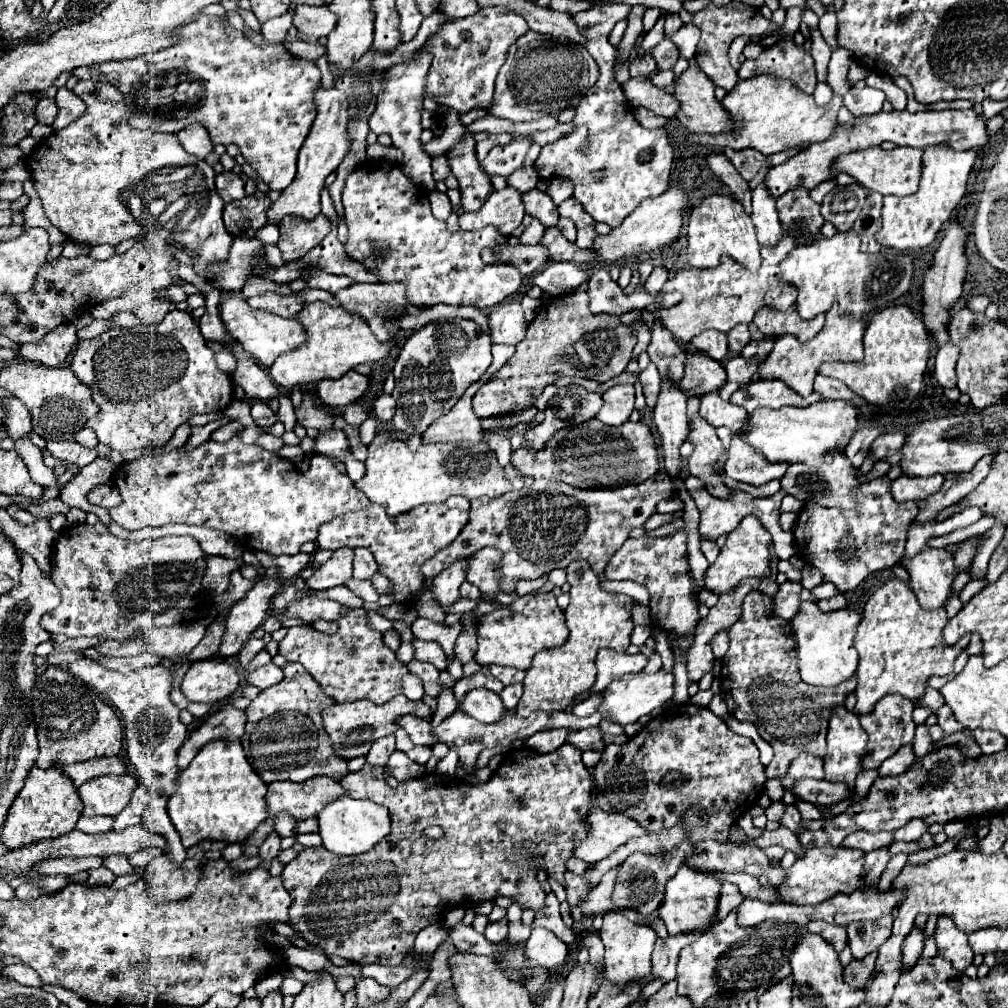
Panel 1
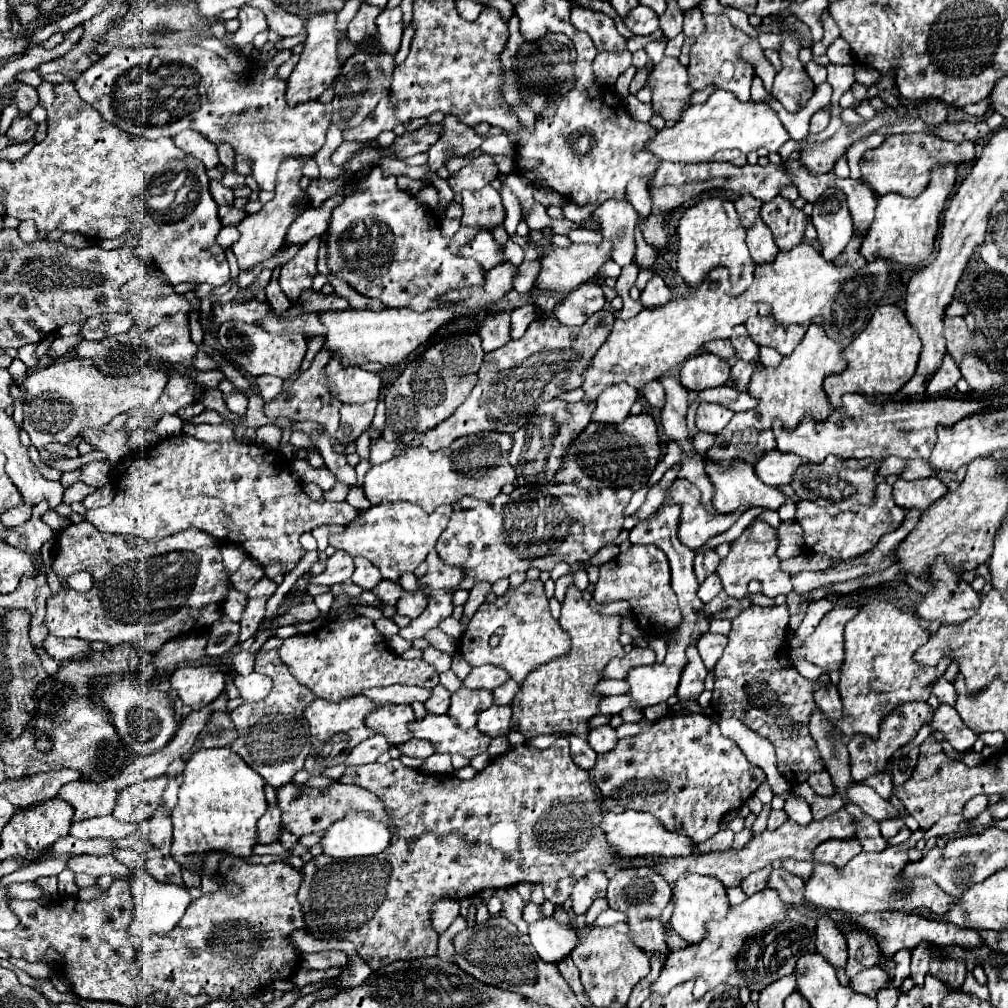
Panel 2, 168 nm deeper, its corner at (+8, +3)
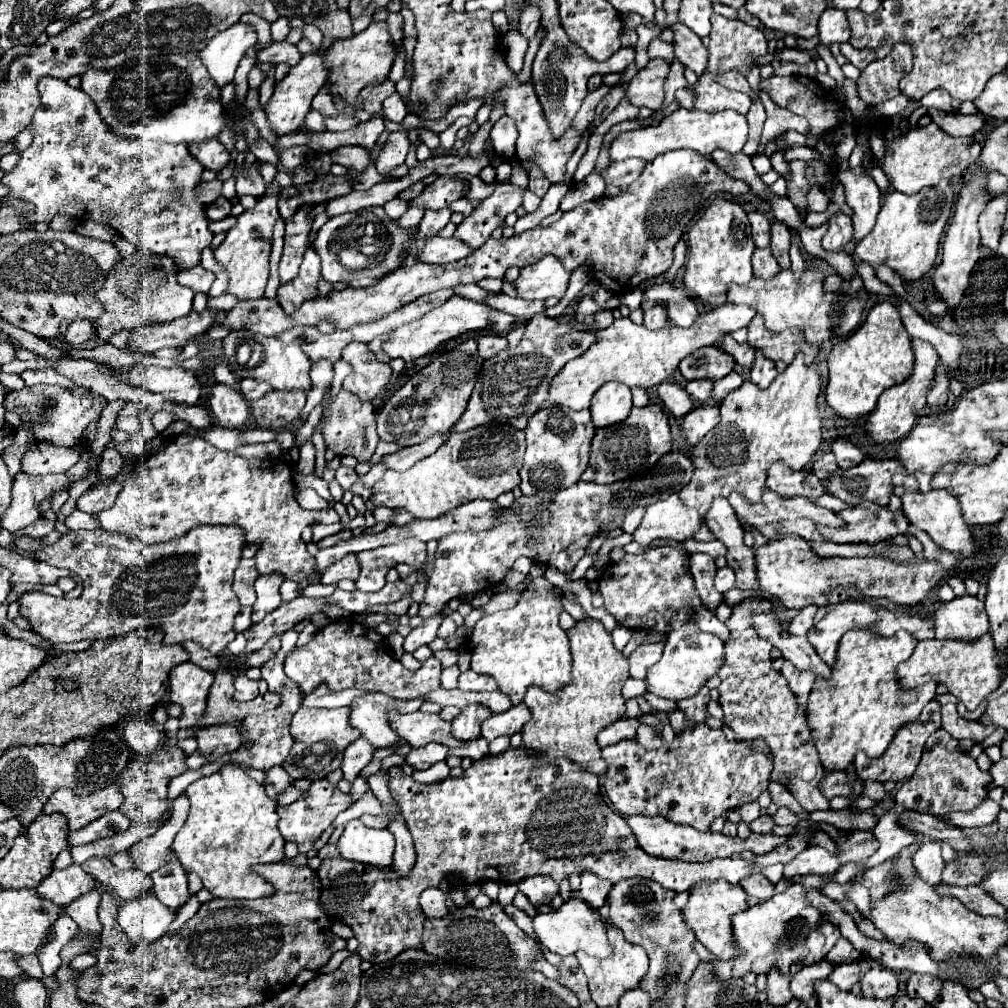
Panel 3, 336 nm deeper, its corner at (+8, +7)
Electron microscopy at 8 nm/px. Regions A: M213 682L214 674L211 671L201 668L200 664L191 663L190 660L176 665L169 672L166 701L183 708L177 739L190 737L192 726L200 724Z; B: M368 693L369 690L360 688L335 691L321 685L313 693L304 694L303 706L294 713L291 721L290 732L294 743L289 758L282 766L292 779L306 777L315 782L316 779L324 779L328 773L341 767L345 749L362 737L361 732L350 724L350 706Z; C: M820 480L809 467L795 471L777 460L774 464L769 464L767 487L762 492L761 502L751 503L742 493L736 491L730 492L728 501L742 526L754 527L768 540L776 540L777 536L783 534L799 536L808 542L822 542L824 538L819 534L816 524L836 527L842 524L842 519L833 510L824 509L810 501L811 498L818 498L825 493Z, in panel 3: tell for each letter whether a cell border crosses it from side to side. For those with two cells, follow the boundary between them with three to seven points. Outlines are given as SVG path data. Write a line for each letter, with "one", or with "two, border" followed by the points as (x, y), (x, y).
A: one
B: two, border (303, 706), (326, 707), (349, 706)
C: two, border (766, 487), (781, 496), (799, 495), (809, 499)

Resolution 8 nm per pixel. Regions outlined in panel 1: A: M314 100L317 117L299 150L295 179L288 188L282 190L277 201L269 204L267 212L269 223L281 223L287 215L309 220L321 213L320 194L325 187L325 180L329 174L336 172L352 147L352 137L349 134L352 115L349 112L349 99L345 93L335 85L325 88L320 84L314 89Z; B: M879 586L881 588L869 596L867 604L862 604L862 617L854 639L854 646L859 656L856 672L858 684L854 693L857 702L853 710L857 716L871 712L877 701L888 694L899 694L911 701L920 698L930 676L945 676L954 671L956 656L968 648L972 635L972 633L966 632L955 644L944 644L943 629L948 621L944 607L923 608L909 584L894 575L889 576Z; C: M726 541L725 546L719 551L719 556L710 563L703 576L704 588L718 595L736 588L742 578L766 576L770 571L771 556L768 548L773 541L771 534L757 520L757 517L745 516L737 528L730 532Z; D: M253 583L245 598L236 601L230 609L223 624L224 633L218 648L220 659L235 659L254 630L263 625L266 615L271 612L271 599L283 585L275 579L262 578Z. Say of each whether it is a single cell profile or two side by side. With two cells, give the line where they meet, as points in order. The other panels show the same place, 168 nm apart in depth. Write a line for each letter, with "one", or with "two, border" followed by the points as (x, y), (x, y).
A: one
B: one
C: one
D: one

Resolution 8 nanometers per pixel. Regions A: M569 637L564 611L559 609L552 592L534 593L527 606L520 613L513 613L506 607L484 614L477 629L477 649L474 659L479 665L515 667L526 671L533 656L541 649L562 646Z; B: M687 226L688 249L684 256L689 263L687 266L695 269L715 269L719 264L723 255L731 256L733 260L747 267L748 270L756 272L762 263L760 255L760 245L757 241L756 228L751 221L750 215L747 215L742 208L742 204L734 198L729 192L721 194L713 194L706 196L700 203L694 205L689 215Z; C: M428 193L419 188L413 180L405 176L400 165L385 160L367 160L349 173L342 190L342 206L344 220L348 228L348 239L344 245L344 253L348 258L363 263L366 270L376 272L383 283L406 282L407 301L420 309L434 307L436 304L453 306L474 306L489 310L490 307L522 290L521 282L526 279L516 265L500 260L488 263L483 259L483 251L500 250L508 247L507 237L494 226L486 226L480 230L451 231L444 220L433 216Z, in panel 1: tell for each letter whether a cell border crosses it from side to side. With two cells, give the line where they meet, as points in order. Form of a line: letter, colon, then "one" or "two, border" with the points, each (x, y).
A: one
B: one
C: one

